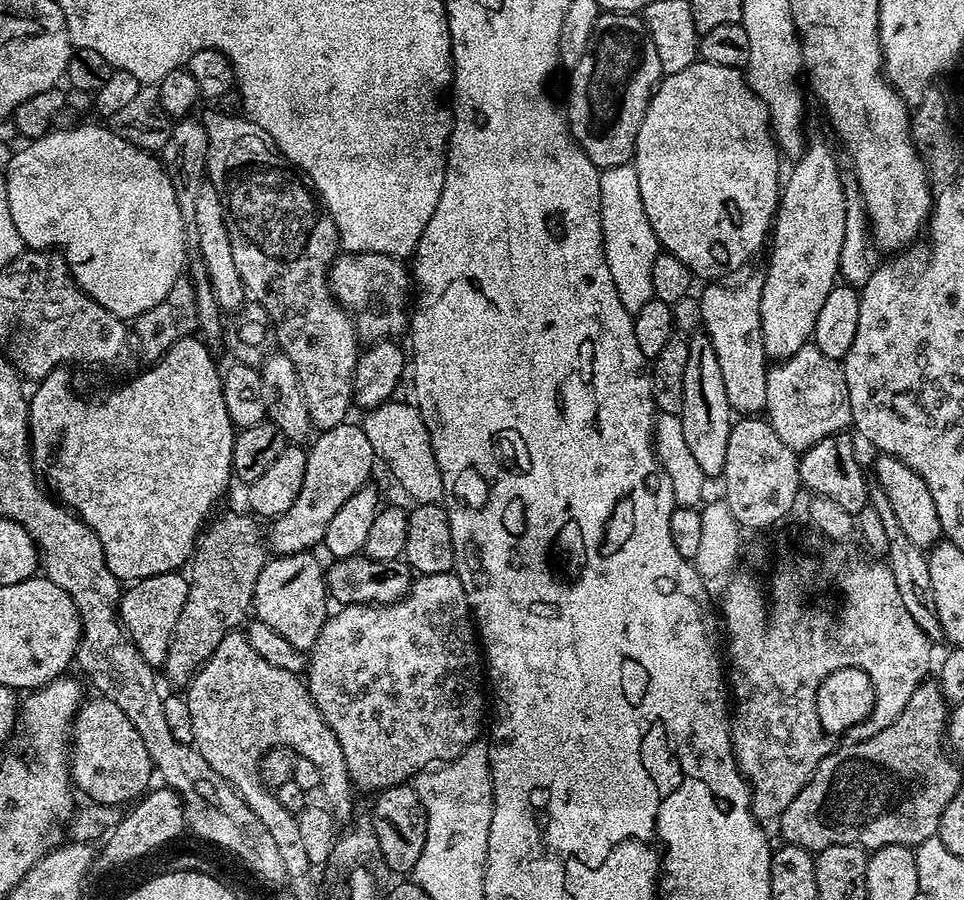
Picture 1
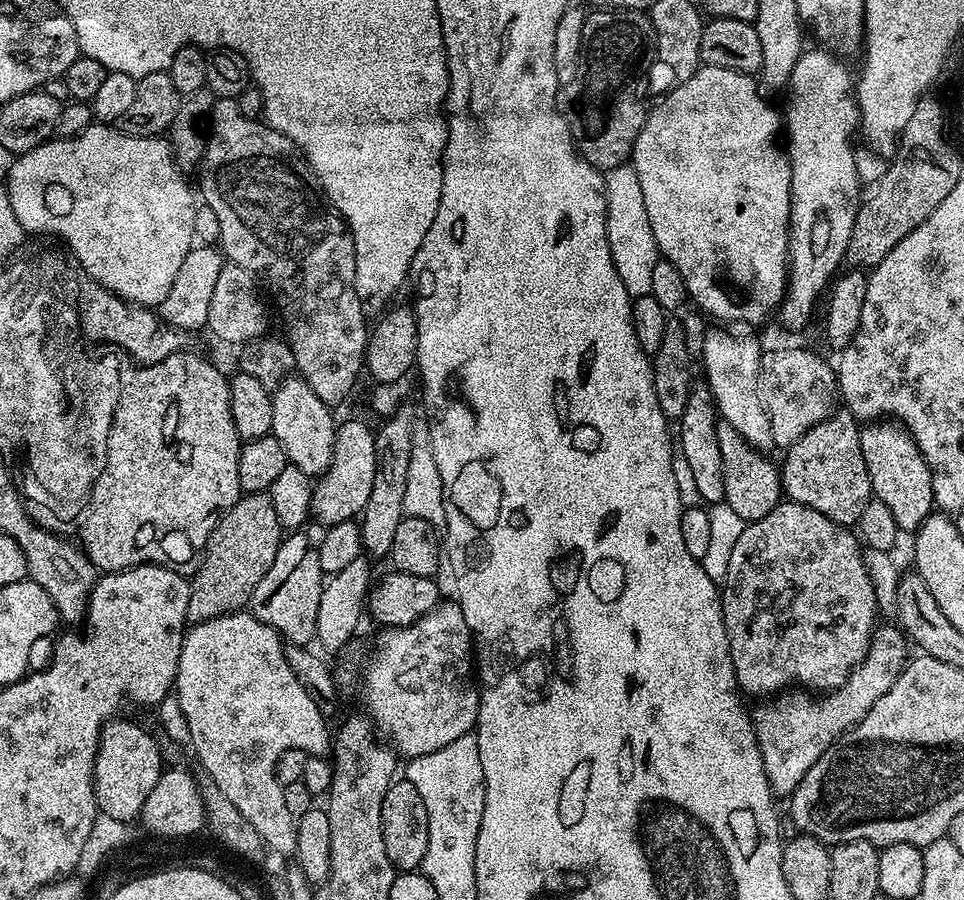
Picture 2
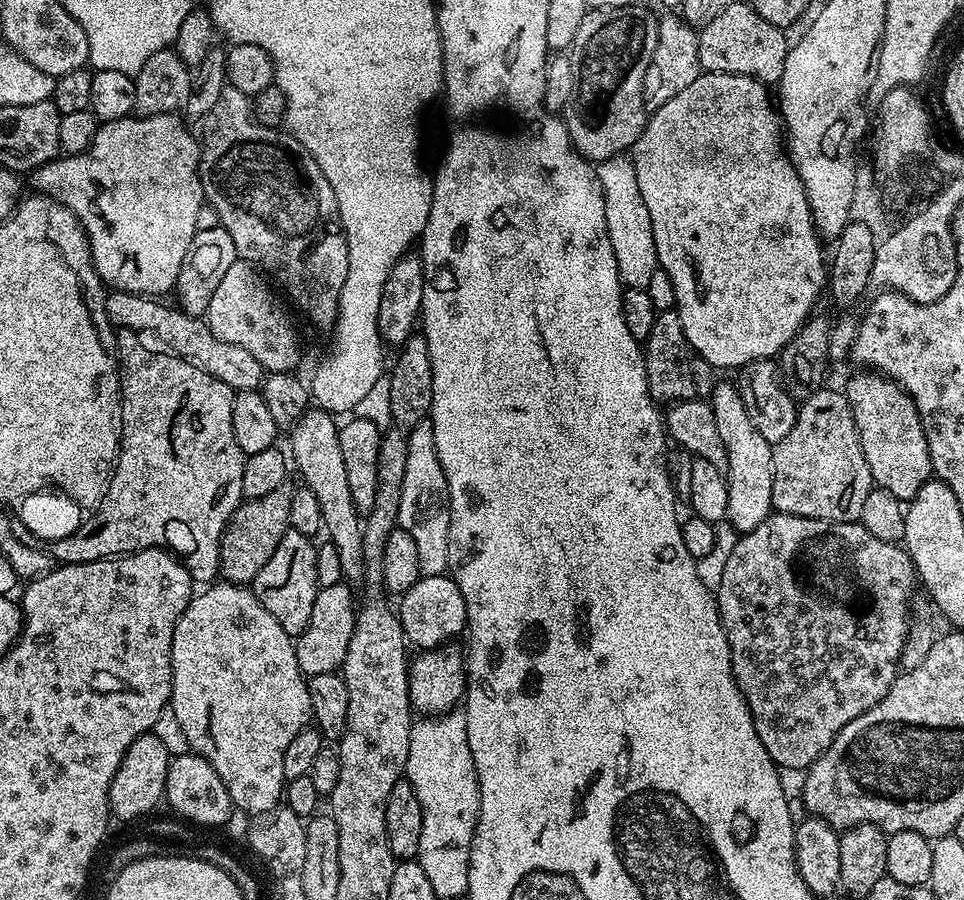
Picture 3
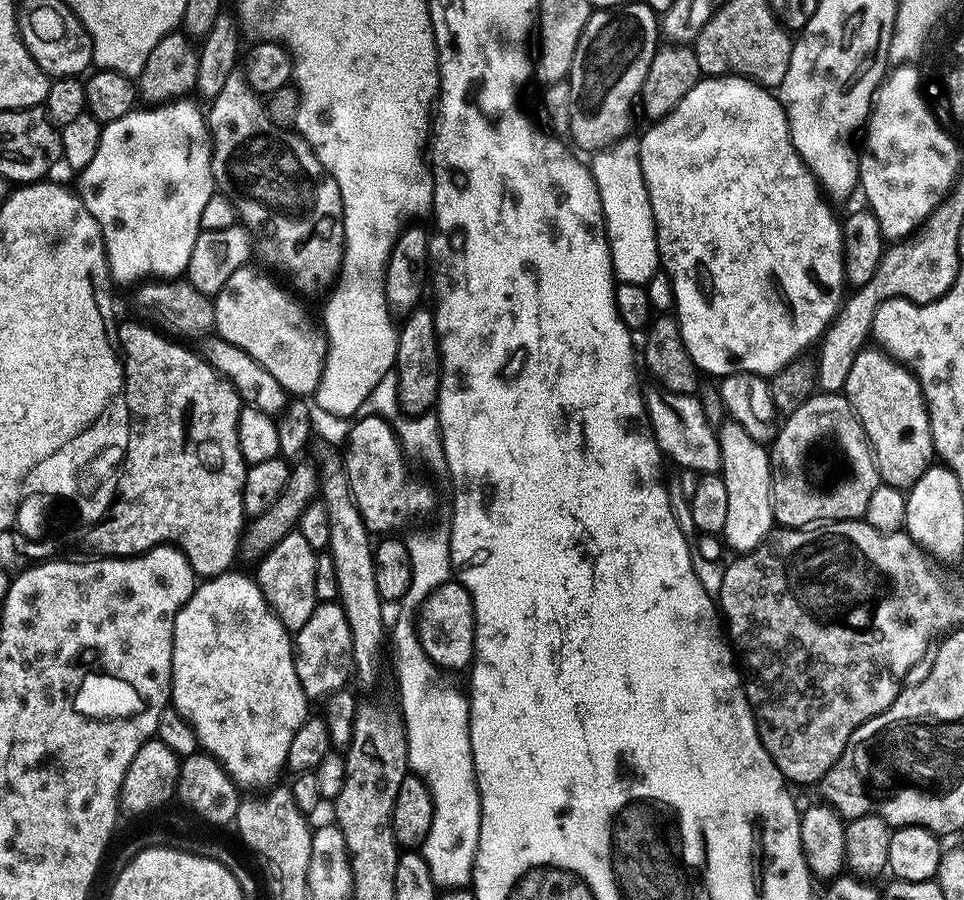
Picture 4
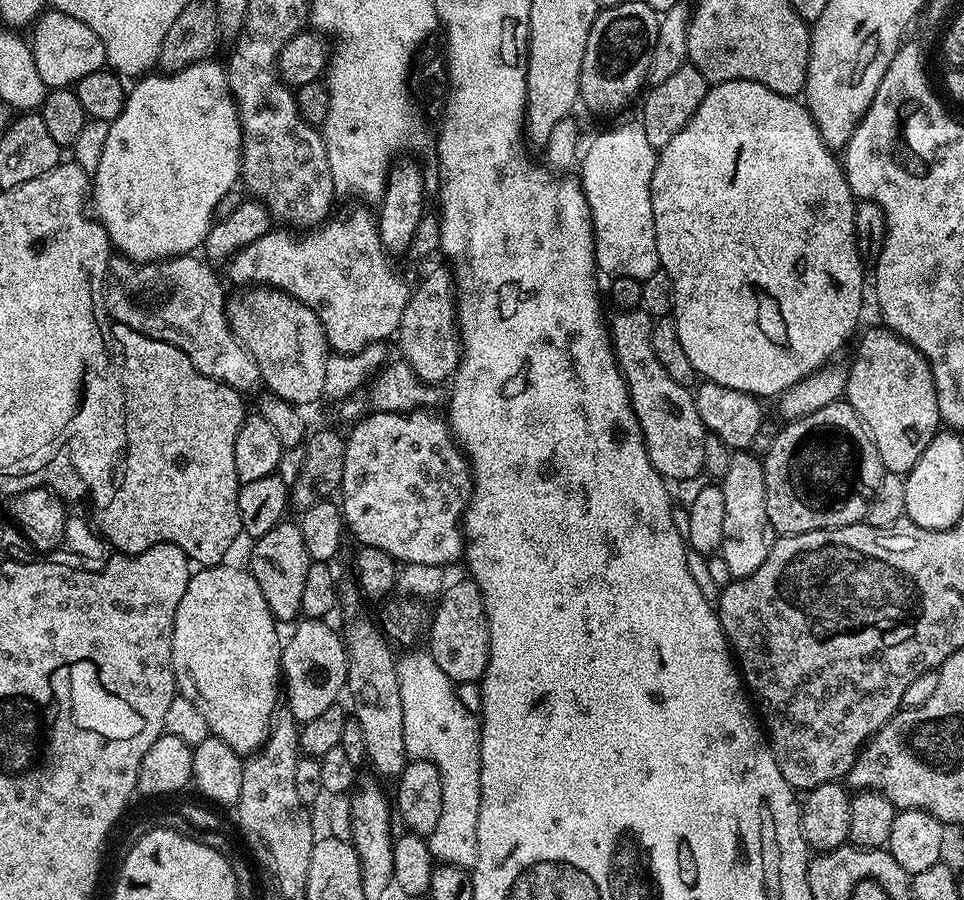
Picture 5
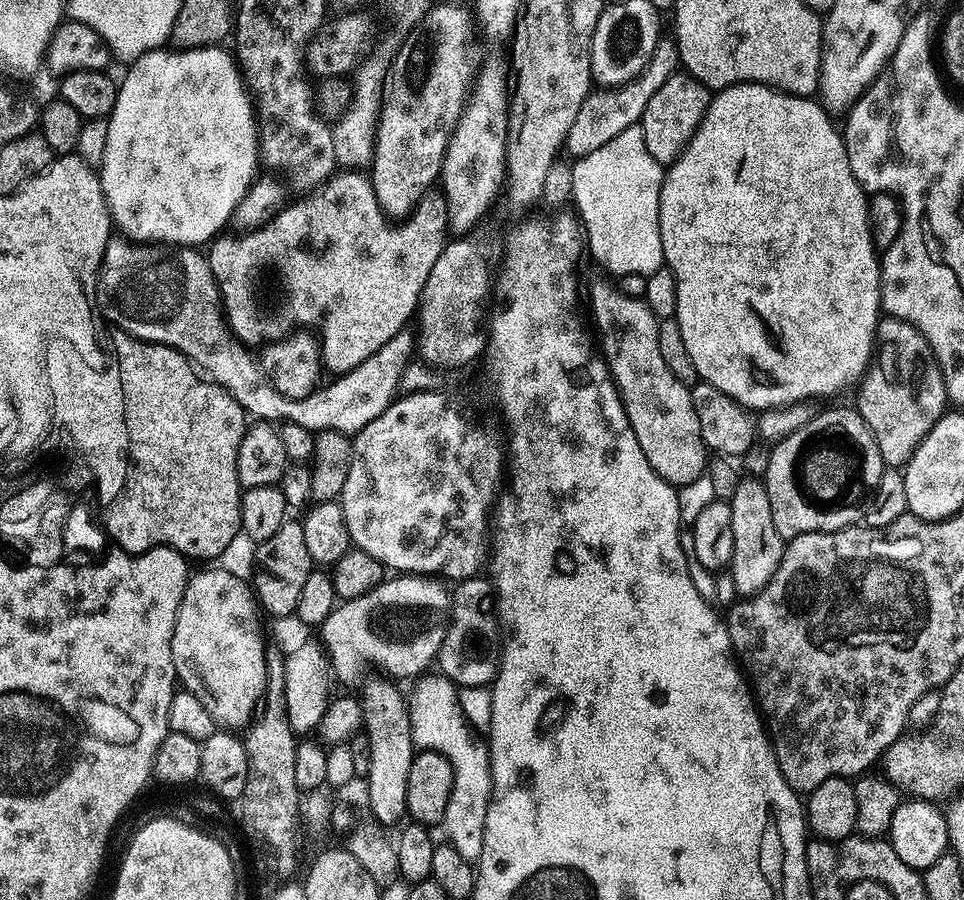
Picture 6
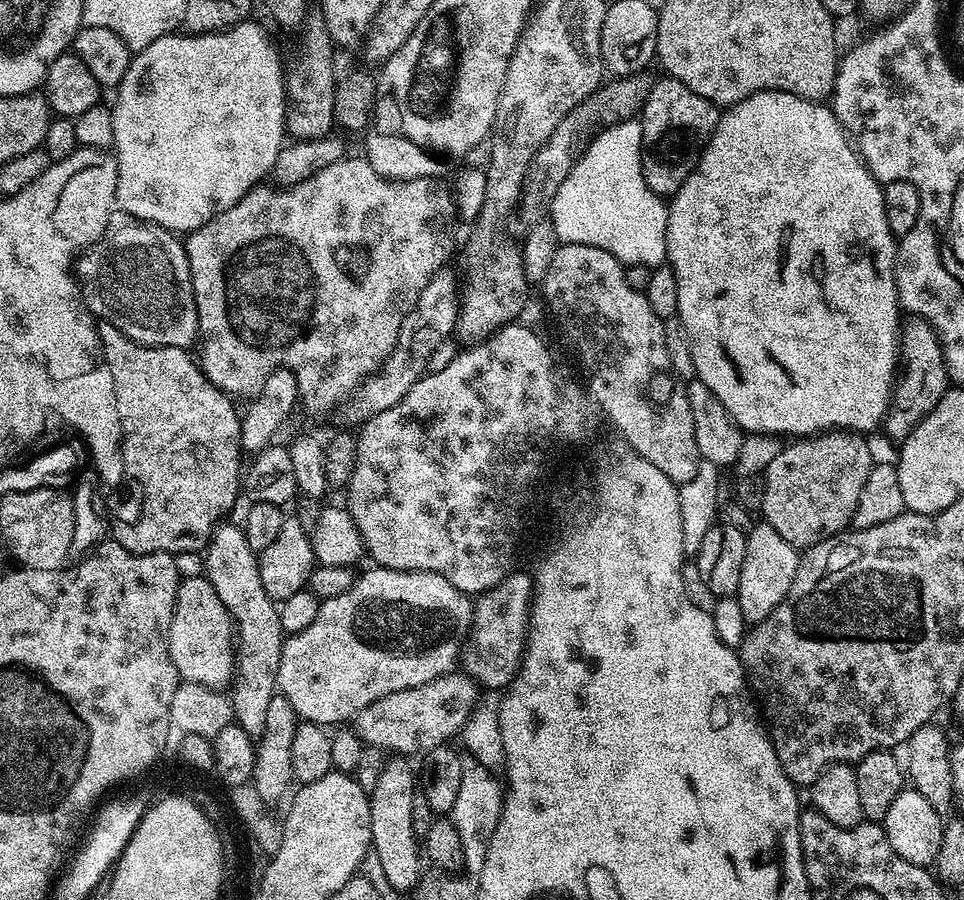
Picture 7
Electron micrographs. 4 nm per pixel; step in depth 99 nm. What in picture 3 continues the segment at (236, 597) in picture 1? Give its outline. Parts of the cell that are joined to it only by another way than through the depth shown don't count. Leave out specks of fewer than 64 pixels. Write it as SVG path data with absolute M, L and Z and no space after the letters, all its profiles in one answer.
M283 488L271 491L262 498L247 499L236 508L220 540L220 574L225 581L246 586L256 579L258 570L266 566L278 544L290 530L288 524L291 501L291 491Z

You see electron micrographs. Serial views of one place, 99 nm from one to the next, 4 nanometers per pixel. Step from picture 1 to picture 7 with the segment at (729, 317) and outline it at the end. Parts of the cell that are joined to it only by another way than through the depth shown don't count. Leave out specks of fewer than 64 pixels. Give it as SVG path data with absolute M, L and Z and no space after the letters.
M766 522L753 523L746 535L746 558L742 558L742 578L735 598L746 621L759 622L765 620L788 593L790 582L800 565L801 553Z

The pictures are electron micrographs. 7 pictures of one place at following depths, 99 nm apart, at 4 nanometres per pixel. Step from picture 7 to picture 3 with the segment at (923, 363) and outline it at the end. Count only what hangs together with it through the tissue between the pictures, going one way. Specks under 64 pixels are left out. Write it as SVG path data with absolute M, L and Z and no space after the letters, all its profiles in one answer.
M860 370L857 376L852 376L848 380L846 395L854 422L860 431L860 441L862 442L862 454L866 454L866 466L870 466L870 474L875 487L882 490L890 490L890 494L897 496L901 502L911 502L922 490L922 486L927 480L933 479L932 463L930 462L930 450L926 442L926 433L920 421L918 410L914 402L906 395L904 389L887 376L880 375L875 370Z

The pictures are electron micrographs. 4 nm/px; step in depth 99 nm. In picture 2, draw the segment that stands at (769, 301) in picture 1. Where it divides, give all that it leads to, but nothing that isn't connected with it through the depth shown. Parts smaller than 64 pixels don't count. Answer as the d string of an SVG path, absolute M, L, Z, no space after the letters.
M816 46L813 52L811 50L805 50L801 52L798 62L794 62L794 70L790 74L786 85L786 93L788 92L788 120L786 116L788 148L786 144L786 155L788 165L792 171L792 201L790 202L790 222L788 223L788 283L784 285L784 299L780 301L778 317L780 316L781 322L788 328L800 328L811 318L812 311L816 308L816 303L819 300L821 303L826 289L831 285L837 273L841 271L842 265L846 260L845 256L848 247L850 246L850 234L854 227L856 212L859 211L862 203L862 195L860 196L860 176L856 173L856 156L852 153L852 140L848 137L851 132L855 133L857 131L860 109L856 106L856 98L854 95L854 72L851 72L840 60L843 59L839 55L833 54L831 51L825 50L820 46Z

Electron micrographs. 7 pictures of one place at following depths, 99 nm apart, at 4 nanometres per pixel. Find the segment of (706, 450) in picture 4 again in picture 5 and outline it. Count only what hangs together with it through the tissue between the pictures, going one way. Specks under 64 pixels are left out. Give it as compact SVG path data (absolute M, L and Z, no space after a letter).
M640 308L620 310L615 315L610 320L612 349L620 373L628 383L632 409L640 423L644 445L654 470L658 470L668 482L701 475L704 472L703 440L706 429L696 409L695 395L674 382L674 378L662 370L662 362L654 358L653 317Z

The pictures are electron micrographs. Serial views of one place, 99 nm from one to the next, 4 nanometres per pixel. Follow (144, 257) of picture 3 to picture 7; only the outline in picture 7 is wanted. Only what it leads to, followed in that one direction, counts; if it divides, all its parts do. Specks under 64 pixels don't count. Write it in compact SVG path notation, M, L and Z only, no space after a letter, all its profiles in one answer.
M253 22L236 24L222 32L207 34L169 34L150 42L141 52L135 53L115 93L116 104L112 108L114 118L114 155L116 158L116 204L119 211L137 216L141 222L167 228L173 234L187 234L210 222L219 212L238 203L250 189L261 183L274 166L280 149L286 144L286 89L285 71L280 68L280 58L272 49L264 32Z

